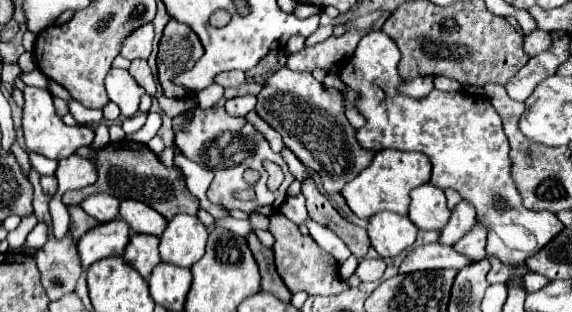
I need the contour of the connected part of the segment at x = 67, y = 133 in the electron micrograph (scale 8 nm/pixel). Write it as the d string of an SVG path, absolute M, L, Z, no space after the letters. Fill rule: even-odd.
M24 86L24 116L22 116L22 128L24 128L24 138L28 150L36 154L44 154L46 158L68 158L74 154L80 146L92 144L94 140L94 128L92 126L66 126L52 104L52 94L46 88L34 88L34 86Z

